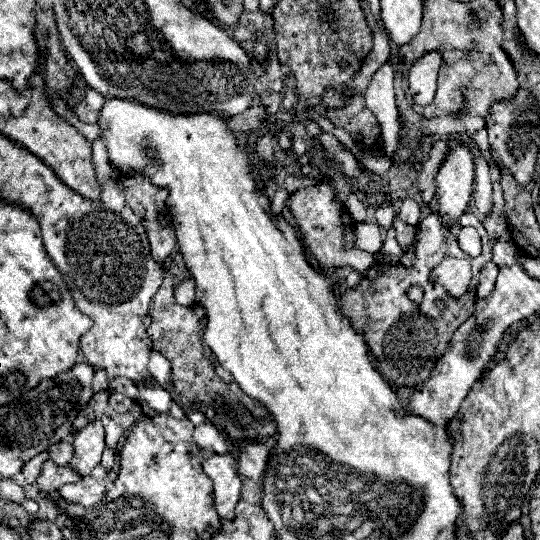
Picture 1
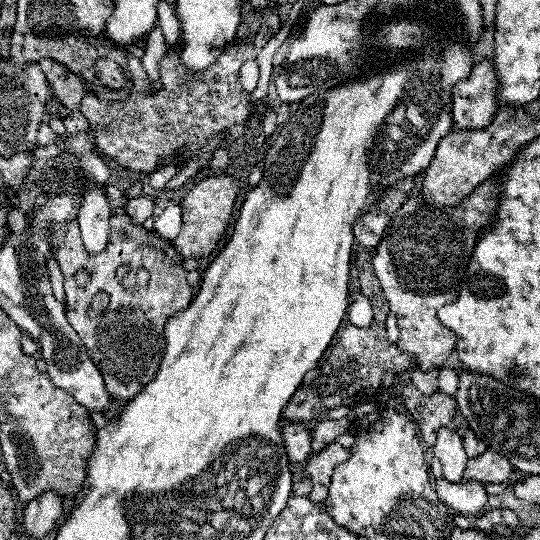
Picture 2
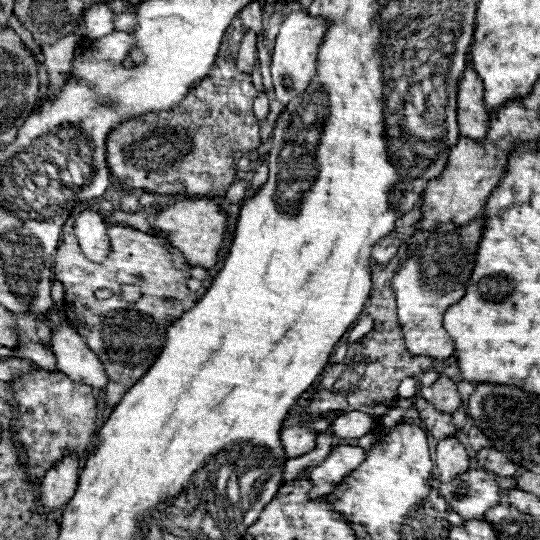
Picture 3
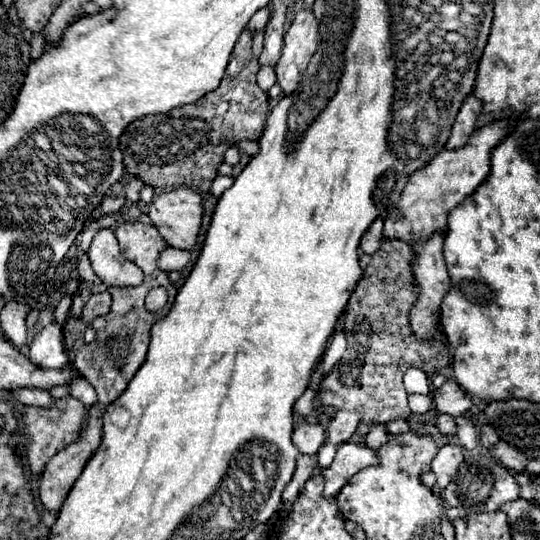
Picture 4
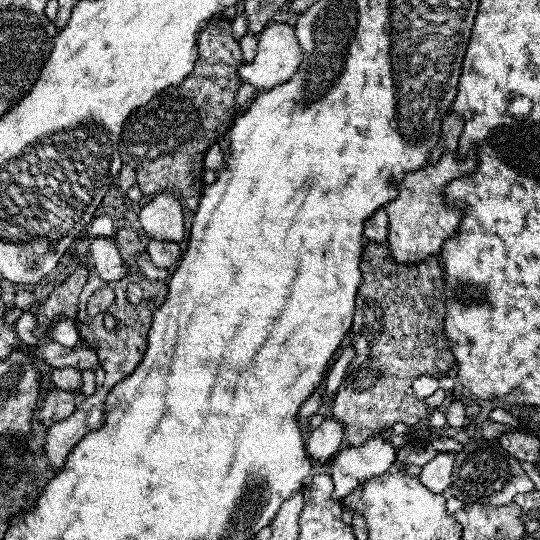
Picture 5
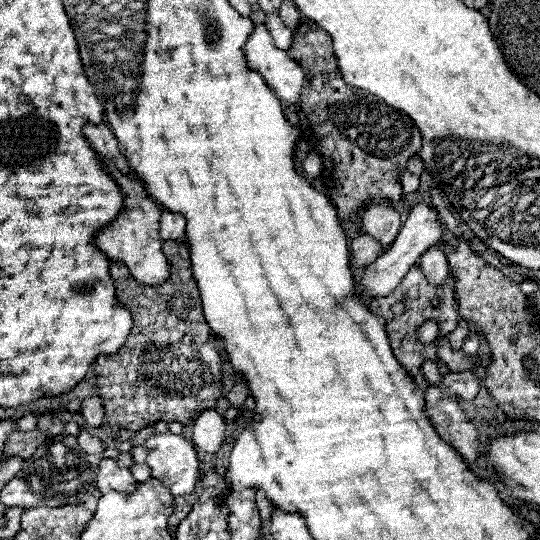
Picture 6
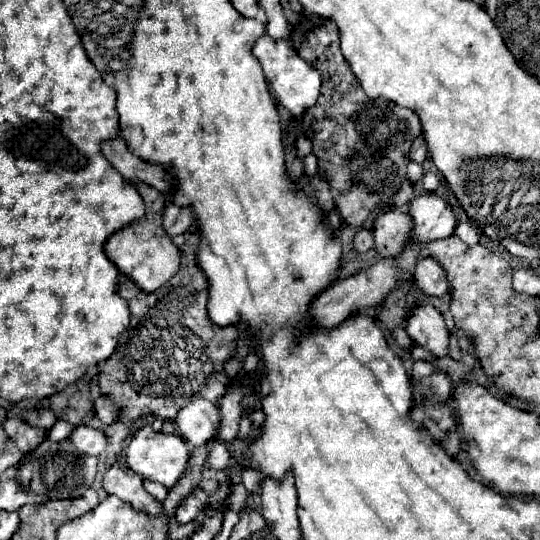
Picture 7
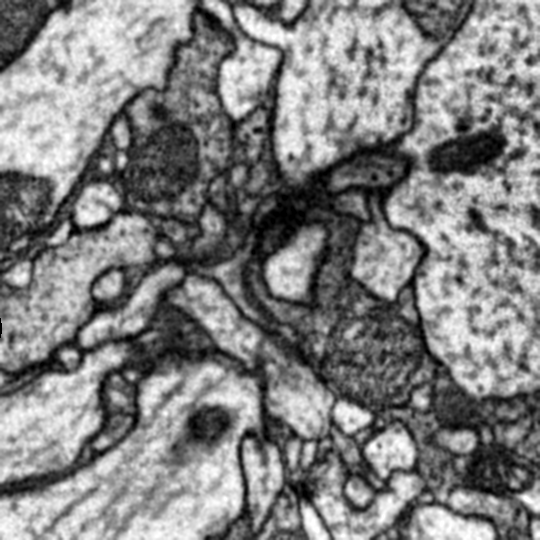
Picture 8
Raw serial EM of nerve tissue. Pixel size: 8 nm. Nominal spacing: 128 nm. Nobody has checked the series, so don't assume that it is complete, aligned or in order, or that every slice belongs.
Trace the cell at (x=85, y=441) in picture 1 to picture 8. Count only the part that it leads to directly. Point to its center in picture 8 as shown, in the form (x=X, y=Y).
(x=352, y=530)

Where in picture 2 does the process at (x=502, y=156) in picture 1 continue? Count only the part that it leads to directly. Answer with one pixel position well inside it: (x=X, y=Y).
(x=10, y=104)

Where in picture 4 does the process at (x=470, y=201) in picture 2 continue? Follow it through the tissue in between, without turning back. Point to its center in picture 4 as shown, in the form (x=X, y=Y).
(x=430, y=270)

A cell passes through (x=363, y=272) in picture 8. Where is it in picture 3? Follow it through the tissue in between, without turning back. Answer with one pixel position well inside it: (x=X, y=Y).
(x=458, y=197)

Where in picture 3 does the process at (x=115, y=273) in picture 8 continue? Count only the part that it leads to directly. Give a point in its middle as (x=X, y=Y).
(x=92, y=235)

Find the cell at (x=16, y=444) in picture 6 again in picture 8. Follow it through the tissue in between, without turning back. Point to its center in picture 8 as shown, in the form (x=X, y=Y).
(x=508, y=435)

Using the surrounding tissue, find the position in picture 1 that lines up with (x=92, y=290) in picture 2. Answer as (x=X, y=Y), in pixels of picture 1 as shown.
(x=447, y=288)

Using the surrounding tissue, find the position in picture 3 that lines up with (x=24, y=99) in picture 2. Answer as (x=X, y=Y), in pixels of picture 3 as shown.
(x=19, y=100)

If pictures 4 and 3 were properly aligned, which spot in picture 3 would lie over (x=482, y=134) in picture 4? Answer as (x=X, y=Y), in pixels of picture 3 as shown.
(x=487, y=134)

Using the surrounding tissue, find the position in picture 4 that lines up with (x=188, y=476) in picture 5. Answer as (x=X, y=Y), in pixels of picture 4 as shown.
(x=188, y=462)

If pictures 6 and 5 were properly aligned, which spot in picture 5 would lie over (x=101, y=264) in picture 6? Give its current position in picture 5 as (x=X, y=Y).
(x=444, y=267)

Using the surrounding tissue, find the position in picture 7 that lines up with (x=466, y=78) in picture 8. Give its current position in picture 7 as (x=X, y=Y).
(x=73, y=78)

